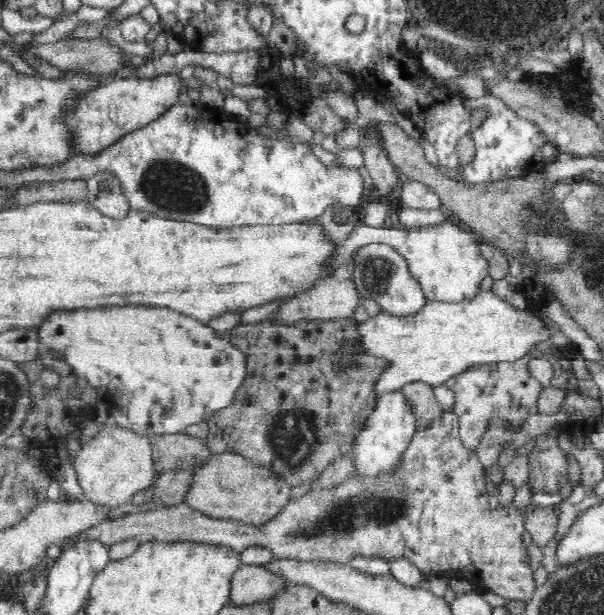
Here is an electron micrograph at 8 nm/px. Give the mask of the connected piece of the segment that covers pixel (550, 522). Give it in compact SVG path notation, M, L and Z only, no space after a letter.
M531 506L527 515L527 540L539 546L549 543L558 530L559 516L555 515L553 507Z

